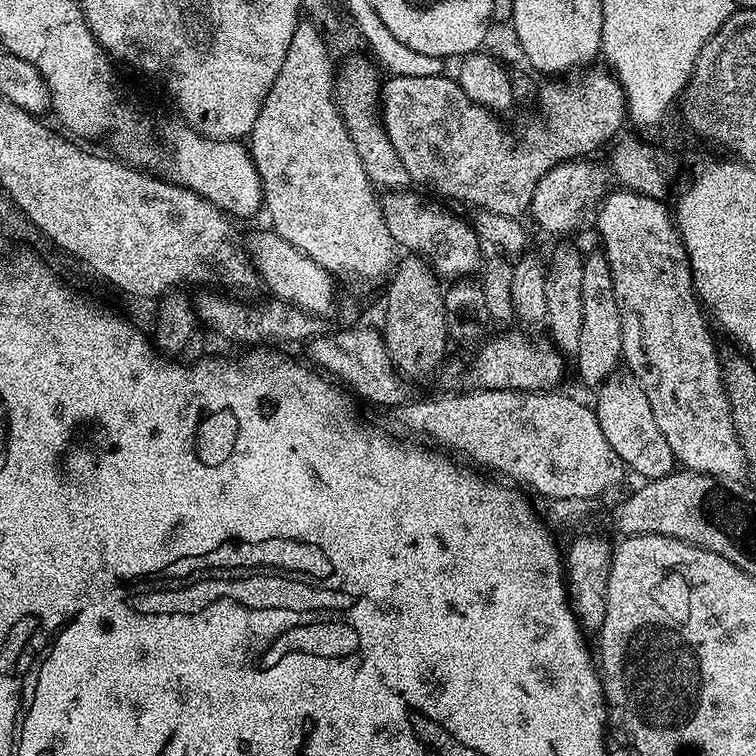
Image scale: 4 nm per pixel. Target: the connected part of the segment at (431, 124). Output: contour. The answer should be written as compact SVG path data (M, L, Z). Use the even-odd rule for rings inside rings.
M592 66L587 69L583 73L584 80L580 80L577 82L577 84L548 84L545 86L544 89L539 90L538 92L538 98L540 94L540 112L542 115L544 115L544 124L540 124L537 126L536 129L533 130L532 132L532 137L529 138L528 141L525 142L524 145L516 144L516 140L514 137L511 136L510 133L507 132L506 129L504 129L504 124L499 115L497 113L491 112L489 108L484 108L482 107L478 102L474 102L469 96L467 96L464 91L462 90L462 86L460 85L459 82L456 81L451 75L448 74L441 74L438 76L431 76L430 78L406 78L405 76L394 76L394 75L389 75L387 79L383 81L382 87L380 89L380 114L381 117L384 121L384 129L386 130L386 134L390 138L390 142L394 146L394 150L398 150L398 158L402 158L402 166L406 166L406 174L408 175L409 181L413 185L415 184L425 184L426 187L428 188L433 188L434 191L437 192L438 195L440 196L449 196L450 199L452 200L457 200L458 203L460 204L469 204L469 209L472 210L479 210L482 212L493 212L494 214L498 214L499 216L515 216L517 218L523 217L523 212L524 215L531 209L532 207L532 195L534 194L534 186L538 186L538 182L540 179L542 179L545 174L548 173L551 168L556 165L560 164L563 160L579 160L581 158L588 158L591 157L593 154L592 152L596 152L599 150L600 147L603 146L604 143L607 142L608 139L611 138L612 135L615 134L616 131L619 130L620 127L623 126L623 124L626 124L626 121L628 120L628 103L626 102L626 94L622 90L622 86L620 85L619 80L616 79L615 75L607 67L604 68L596 68L597 66Z

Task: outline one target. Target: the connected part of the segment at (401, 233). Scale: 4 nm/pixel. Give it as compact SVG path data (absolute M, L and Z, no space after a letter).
M400 190L385 196L388 197L382 200L382 211L386 230L390 230L394 242L405 253L423 258L437 277L448 282L467 277L469 275L467 272L476 274L481 271L482 241L465 217L463 220L462 217L455 216L454 213L447 212L436 204L427 204L422 197L415 196L412 190Z

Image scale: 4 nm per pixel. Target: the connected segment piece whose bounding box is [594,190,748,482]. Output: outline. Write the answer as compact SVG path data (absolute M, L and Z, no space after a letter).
M612 190L601 200L600 207L596 213L594 228L595 231L600 231L600 240L604 243L602 253L605 259L608 260L610 274L613 275L614 293L618 300L618 310L621 312L622 360L625 365L628 363L628 366L626 366L627 371L636 377L638 383L645 390L646 397L650 400L650 406L653 408L654 419L659 429L662 430L662 434L665 435L666 442L669 443L675 459L689 472L705 472L706 475L725 482L743 481L748 475L748 463L744 457L742 446L738 442L738 434L734 430L734 418L730 414L730 402L727 394L724 392L722 358L716 354L716 346L712 342L712 332L708 329L709 321L706 319L705 309L696 295L696 285L692 282L692 267L688 261L688 251L680 237L680 230L676 227L673 213L670 211L669 205L667 208L664 203L663 199L654 196L627 190Z

